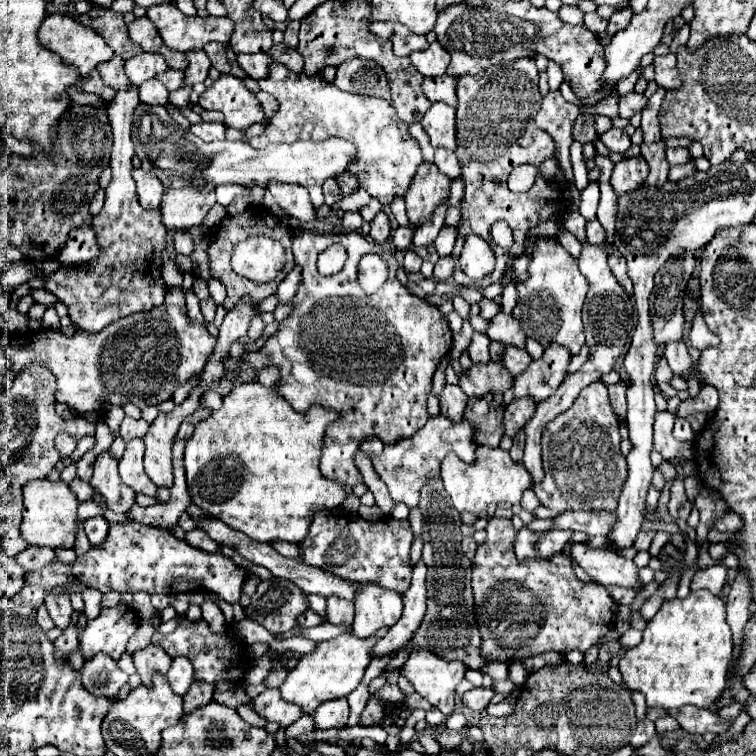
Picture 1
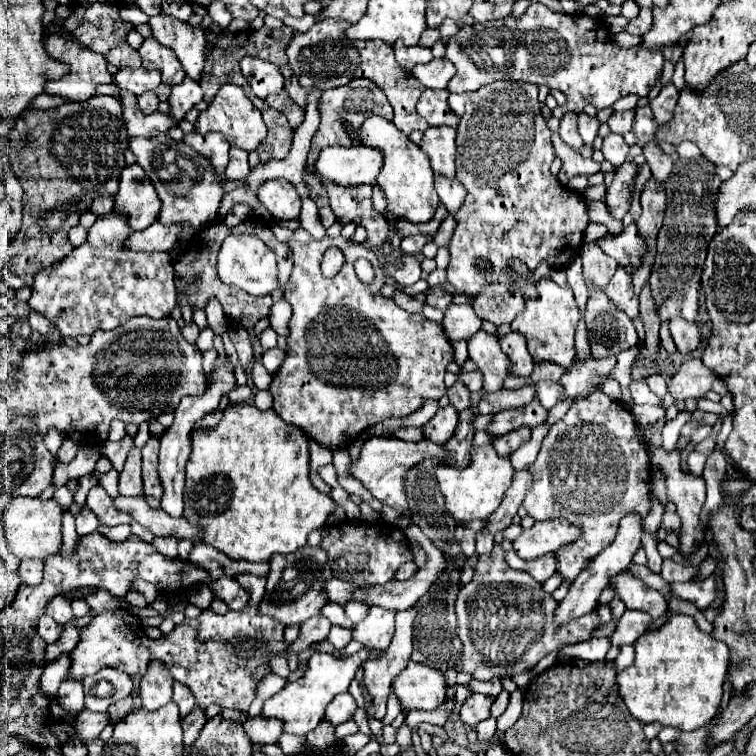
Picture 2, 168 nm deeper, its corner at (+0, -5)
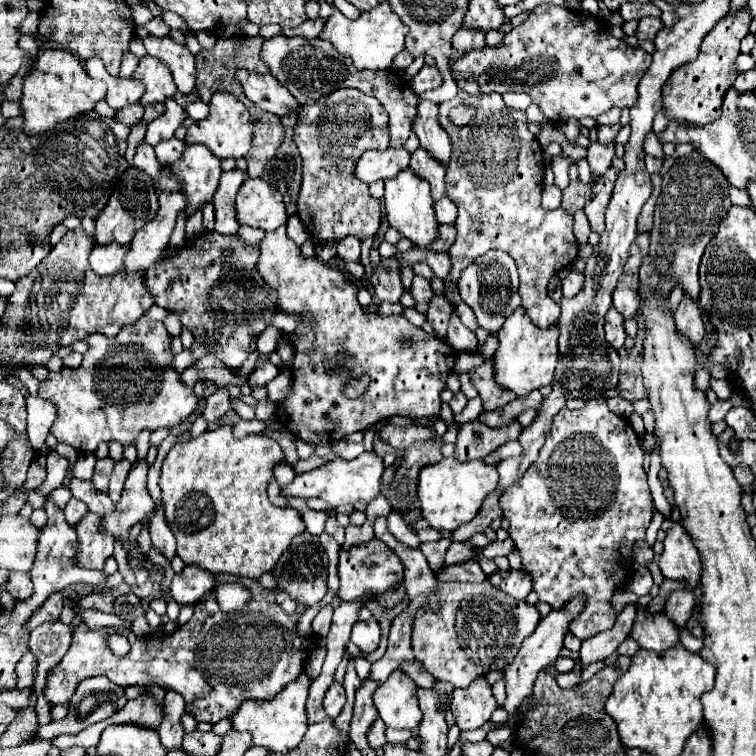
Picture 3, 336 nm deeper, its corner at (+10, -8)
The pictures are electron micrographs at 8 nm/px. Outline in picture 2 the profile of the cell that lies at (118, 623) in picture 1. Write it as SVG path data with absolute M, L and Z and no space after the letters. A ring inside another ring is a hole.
M246 573L246 575L242 575L242 579L246 581L246 589L252 591L252 597L250 597L248 605L242 611L228 611L226 615L218 615L214 611L202 611L202 615L198 615L196 619L186 619L184 625L176 625L170 635L162 635L160 639L146 639L144 633L140 631L138 617L132 617L128 613L128 609L114 609L114 611L104 611L104 613L96 615L90 625L80 629L80 643L70 653L72 665L70 665L68 677L76 679L76 681L82 681L84 677L98 673L104 667L124 671L130 677L142 677L146 673L148 665L152 661L158 661L170 671L174 681L180 681L180 683L190 687L190 691L196 697L198 707L206 709L208 705L216 703L220 707L230 707L230 709L236 709L236 711L248 711L250 703L256 697L258 683L266 675L272 673L270 659L278 657L278 655L286 655L288 643L284 641L284 625L278 623L272 617L266 617L266 615L258 613L258 605L262 601L260 577Z

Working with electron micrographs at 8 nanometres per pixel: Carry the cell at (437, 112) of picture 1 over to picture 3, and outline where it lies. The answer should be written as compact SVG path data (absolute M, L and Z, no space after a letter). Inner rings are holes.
M422 146L412 152L410 168L412 168L416 174L420 174L422 178L426 178L426 180L430 182L432 198L434 198L434 200L440 200L440 198L446 194L446 188L444 188L446 168L442 168L442 164L438 164L436 160L430 160L430 156L426 156L426 150L424 150Z

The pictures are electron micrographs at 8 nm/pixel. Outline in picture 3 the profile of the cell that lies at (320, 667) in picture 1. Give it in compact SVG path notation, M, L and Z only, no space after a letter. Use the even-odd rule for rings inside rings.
M302 672L302 676L294 682L290 682L280 694L276 694L272 700L246 700L240 704L238 712L232 716L234 730L238 732L252 732L252 742L258 746L266 746L272 752L286 754L288 750L296 748L302 740L308 724L306 724L306 700L308 700L308 688L312 684L312 678Z

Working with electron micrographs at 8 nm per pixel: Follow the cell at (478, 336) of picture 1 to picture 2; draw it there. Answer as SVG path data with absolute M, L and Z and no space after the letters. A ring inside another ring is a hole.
M474 371L474 373L464 373L462 377L458 377L458 381L462 381L466 385L468 391L478 391L482 385L482 373Z

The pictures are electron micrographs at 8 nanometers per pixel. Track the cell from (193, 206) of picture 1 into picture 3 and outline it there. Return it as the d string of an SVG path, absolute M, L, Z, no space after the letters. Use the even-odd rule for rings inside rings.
M120 244L96 246L96 248L92 250L92 254L90 254L90 266L92 266L92 270L94 270L96 274L100 274L100 276L106 276L106 274L116 274L116 272L120 272L120 270L122 270L122 260L124 260L124 254L126 254L126 250L130 250L130 248L128 248L128 244L126 244L126 248L122 248Z

